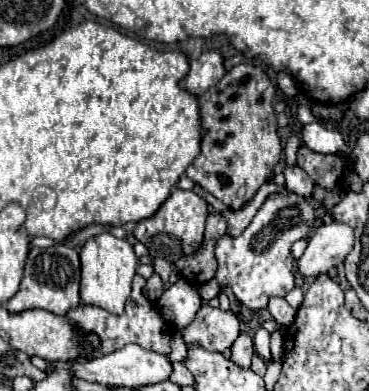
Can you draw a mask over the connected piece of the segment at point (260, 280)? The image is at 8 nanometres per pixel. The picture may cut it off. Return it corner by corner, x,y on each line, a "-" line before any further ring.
285,190
271,194
257,210
251,224
241,236
221,236
215,246
215,258
219,262
215,280
221,288
231,288
237,300
251,312
267,308
267,302
275,296
285,298
295,288
295,264
291,246
297,240
307,240
313,232
315,210
307,198

